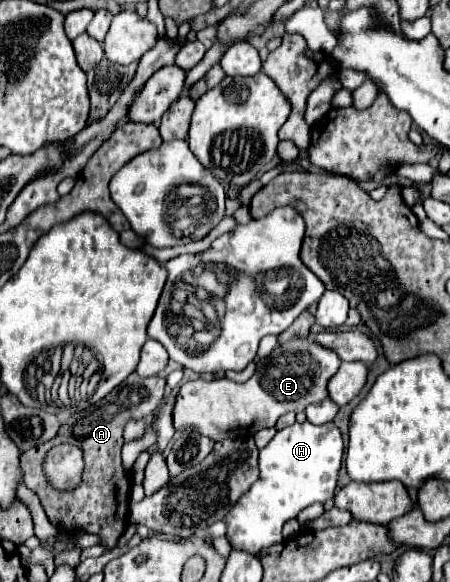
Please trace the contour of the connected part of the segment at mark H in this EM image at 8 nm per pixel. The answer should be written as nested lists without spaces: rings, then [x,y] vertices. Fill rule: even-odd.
[[[304,421],[278,431],[274,439],[260,449],[260,479],[224,517],[226,539],[230,545],[246,553],[258,553],[266,547],[282,543],[282,525],[290,517],[296,517],[312,503],[326,503],[334,497],[342,451],[342,433],[334,423],[312,425],[310,421]],[[326,457],[330,463],[324,465]]]

